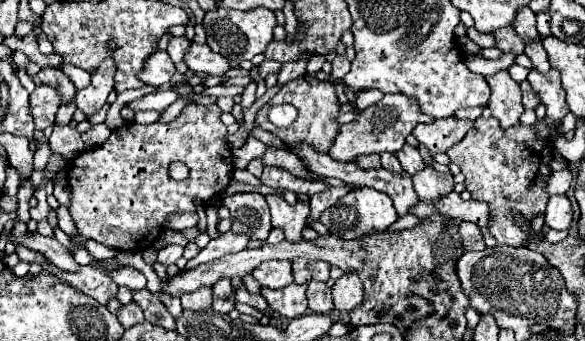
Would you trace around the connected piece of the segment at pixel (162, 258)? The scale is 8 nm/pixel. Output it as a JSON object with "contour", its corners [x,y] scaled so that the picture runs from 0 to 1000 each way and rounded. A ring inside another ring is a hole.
{"contour":[[[285,718],[282,730],[272,736],[268,765],[279,771],[279,777],[296,777],[309,748],[313,748],[313,724],[309,718]]]}

